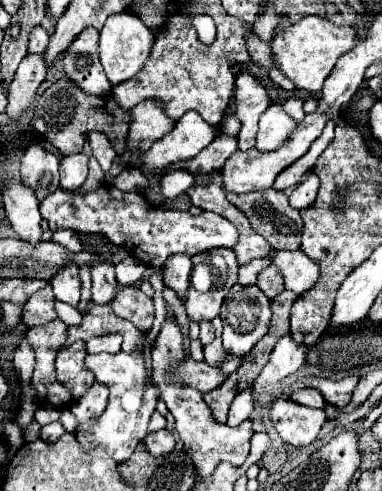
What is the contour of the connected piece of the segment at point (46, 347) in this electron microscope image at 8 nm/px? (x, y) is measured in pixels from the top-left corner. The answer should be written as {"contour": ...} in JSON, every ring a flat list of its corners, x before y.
{"contour":[[56,318,52,322,44,324,44,326,30,328,26,332,26,340,30,342,30,346,36,352,34,374,56,376,54,358,56,358,56,352,62,348,64,340,66,340,66,324,60,318]]}

